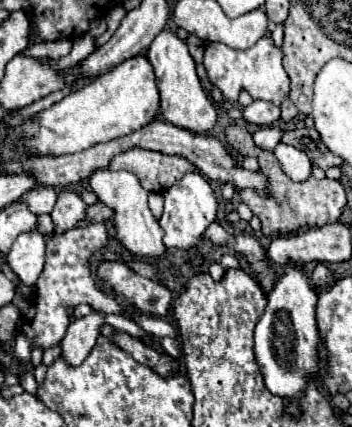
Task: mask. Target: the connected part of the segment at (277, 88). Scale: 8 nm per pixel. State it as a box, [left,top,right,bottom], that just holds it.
[204,35,290,105]

